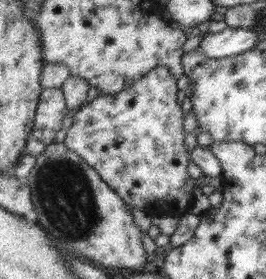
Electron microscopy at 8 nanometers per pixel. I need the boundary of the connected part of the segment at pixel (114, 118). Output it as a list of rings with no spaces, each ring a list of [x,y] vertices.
[[[155,67],[128,89],[116,95],[99,95],[72,113],[73,121],[62,134],[63,143],[76,153],[130,208],[138,208],[150,218],[162,214],[182,217],[192,205],[194,180],[186,173],[189,154],[183,146],[181,106],[176,103],[176,79],[165,67]]]

